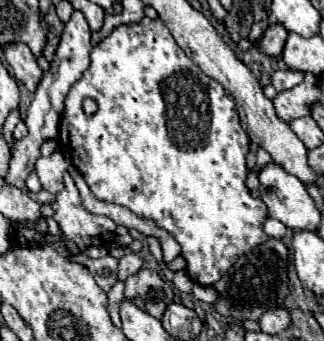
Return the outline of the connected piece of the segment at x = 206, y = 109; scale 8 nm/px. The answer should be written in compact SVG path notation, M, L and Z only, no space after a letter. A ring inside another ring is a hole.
M145 17L141 23L137 25L119 25L113 29L113 33L105 39L101 39L93 51L91 51L91 65L89 69L83 73L83 77L71 87L67 99L65 99L65 113L63 113L63 121L67 121L69 125L69 145L71 145L71 163L79 169L79 173L83 175L85 183L89 185L89 189L93 191L93 195L101 201L109 201L109 203L117 203L127 207L129 211L133 211L137 217L143 219L151 219L157 227L165 229L179 245L181 245L181 255L187 261L187 275L191 277L191 281L197 281L199 285L213 285L217 283L217 279L221 279L221 275L235 263L235 259L243 253L247 253L249 249L261 245L267 241L267 235L263 231L263 223L267 219L267 207L261 199L251 197L245 179L247 179L247 151L249 151L249 137L243 131L241 123L239 123L239 113L237 107L233 103L231 97L227 97L227 93L223 91L223 87L213 81L211 77L207 77L185 53L183 49L175 43L173 35L169 33L169 29L165 27L165 23L161 19L149 19ZM83 99L93 99L97 101L97 111L87 115L81 107Z

